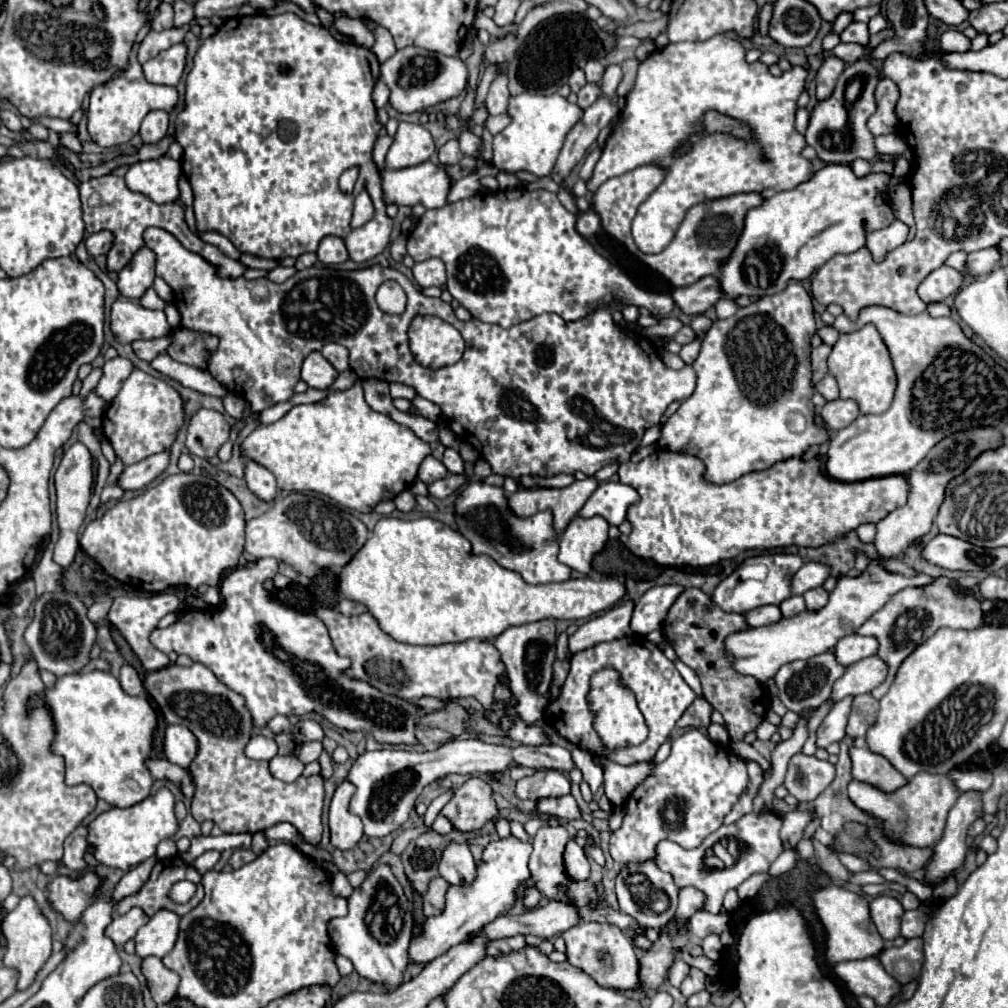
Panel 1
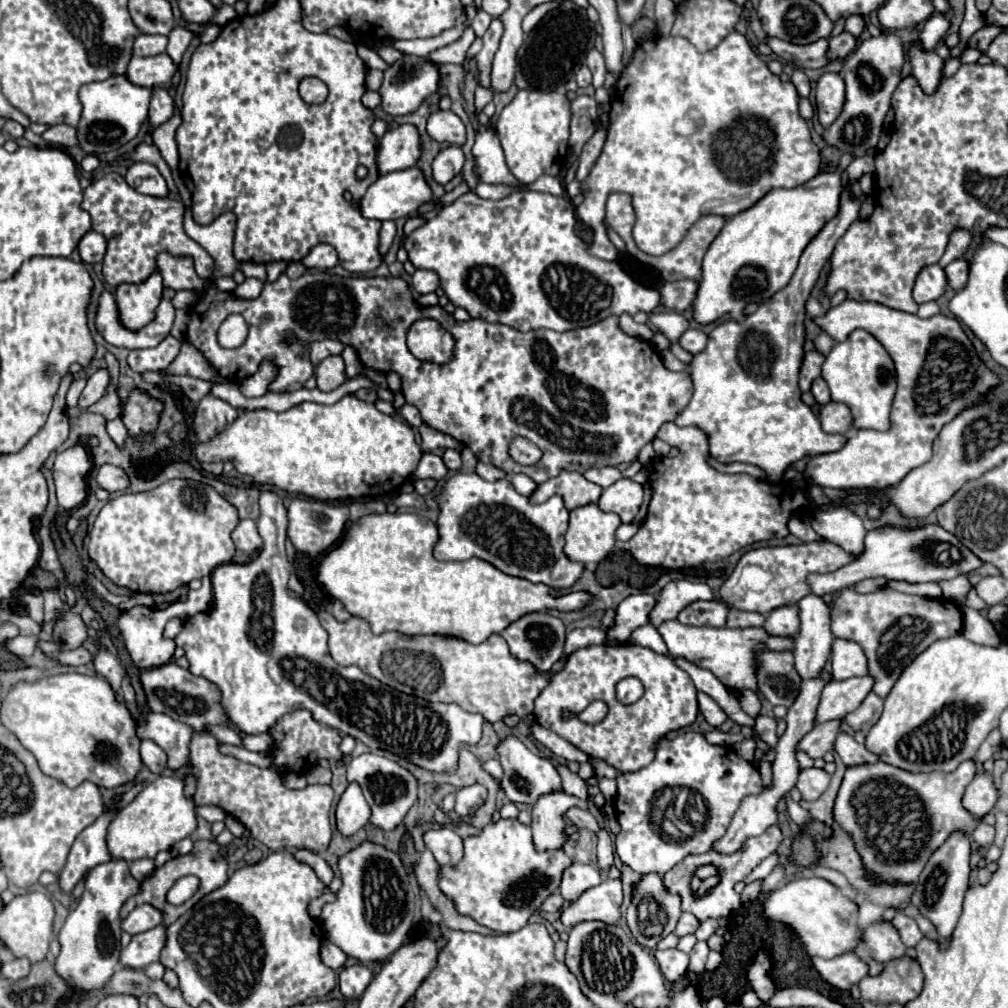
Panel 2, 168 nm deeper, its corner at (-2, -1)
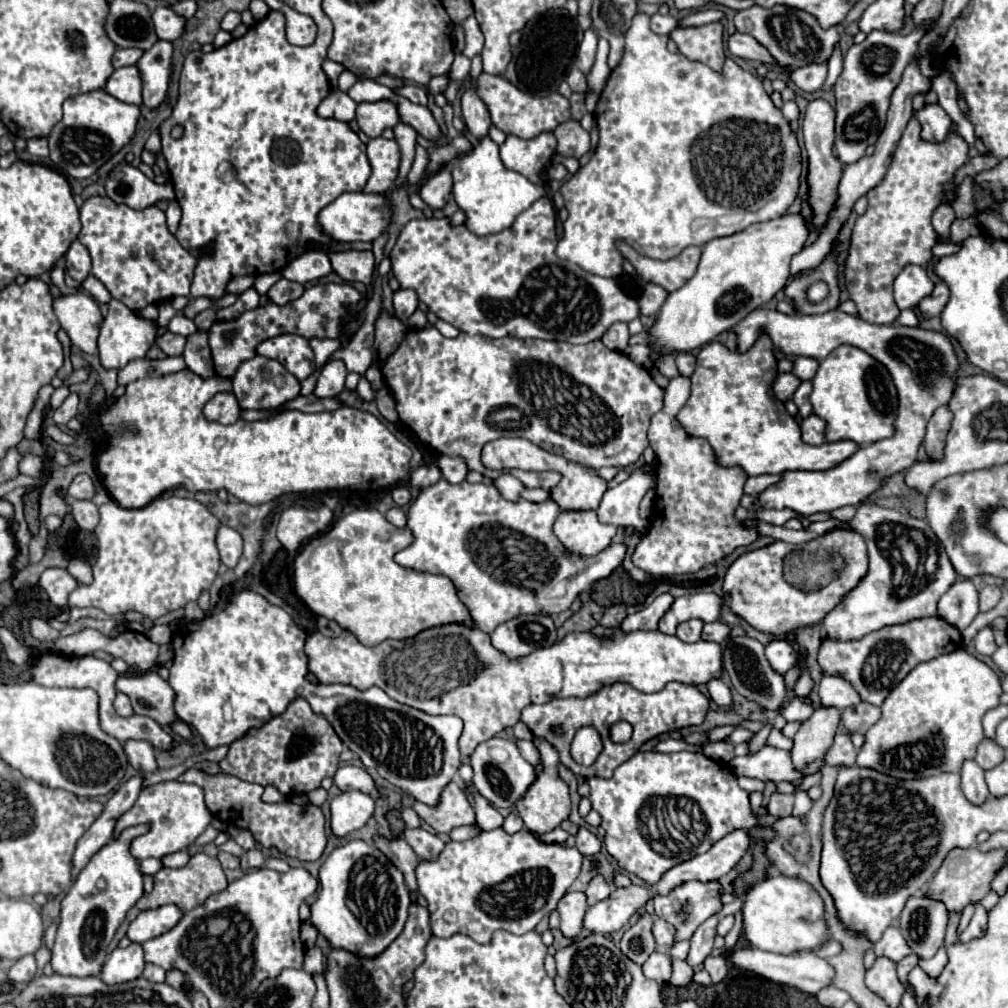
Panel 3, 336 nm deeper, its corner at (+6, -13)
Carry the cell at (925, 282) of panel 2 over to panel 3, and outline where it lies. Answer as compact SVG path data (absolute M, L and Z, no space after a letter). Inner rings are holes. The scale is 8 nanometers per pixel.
M906 265L894 281L894 299L900 309L916 309L918 303L934 289L926 269L918 265Z

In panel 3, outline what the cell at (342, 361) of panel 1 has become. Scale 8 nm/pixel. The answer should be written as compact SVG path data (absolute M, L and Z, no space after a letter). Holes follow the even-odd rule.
M278 335L278 337L266 339L258 345L256 353L262 357L280 361L300 381L310 377L316 369L314 351L308 339L300 335Z

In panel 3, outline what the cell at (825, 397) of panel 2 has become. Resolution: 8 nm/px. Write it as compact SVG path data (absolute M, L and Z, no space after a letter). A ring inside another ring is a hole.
M802 381L800 383L800 387L796 389L796 393L794 393L794 403L796 403L796 407L798 407L798 413L802 415L802 417L808 417L808 415L812 415L812 403L810 403L810 391L812 391L812 383L810 381Z

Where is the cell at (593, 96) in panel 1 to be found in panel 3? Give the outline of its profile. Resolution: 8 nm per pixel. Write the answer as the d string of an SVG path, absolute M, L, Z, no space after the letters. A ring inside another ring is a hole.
M574 117L560 123L554 129L554 135L558 139L556 153L560 157L576 157L576 159L580 159L590 149L590 135L588 135L586 129L582 129L580 121L576 121Z

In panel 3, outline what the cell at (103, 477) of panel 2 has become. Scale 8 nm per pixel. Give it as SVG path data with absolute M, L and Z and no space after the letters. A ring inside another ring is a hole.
M84 473L84 475L78 475L72 485L68 487L68 495L74 497L74 499L92 499L96 495L96 489L94 489L94 483L92 479Z

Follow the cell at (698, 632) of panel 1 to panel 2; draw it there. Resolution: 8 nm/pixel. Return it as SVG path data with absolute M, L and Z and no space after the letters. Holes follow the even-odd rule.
M694 601L680 611L678 621L684 625L710 625L724 627L728 609L720 601Z

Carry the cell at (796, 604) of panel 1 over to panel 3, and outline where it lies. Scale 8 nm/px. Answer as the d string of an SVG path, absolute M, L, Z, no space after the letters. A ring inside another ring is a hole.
M776 637L776 639L772 639L772 641L766 645L766 659L768 659L770 665L774 667L774 671L778 671L778 673L784 675L788 669L794 667L796 653L794 653L794 649L790 647L788 641Z

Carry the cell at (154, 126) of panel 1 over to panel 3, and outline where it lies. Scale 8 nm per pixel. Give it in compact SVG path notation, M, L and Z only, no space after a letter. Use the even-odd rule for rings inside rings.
M156 41L152 49L148 49L142 59L136 63L144 81L144 105L148 109L160 107L168 91L168 73L172 61L172 43L170 41Z

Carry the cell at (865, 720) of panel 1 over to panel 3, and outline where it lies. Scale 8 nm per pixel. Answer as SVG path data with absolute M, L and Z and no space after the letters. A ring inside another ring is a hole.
M864 701L842 711L842 723L848 729L848 733L864 735L878 719L880 719L880 709Z

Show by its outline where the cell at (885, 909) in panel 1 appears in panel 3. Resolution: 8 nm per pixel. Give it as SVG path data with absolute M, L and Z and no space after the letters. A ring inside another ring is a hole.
M876 957L874 965L866 971L866 985L874 993L878 993L888 1005L900 1005L904 987L896 975L896 963L888 961L888 957Z

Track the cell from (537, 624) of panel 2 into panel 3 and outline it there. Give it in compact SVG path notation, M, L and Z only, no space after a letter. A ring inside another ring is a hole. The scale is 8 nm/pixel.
M520 615L492 633L492 645L506 657L524 657L536 649L556 643L556 627L548 615Z

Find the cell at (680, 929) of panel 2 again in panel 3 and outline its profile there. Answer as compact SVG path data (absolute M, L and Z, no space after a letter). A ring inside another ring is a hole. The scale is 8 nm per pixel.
M656 919L652 933L654 933L654 939L656 939L658 947L668 949L668 947L672 947L672 945L674 945L676 929L672 929L672 925L668 925L664 919Z

